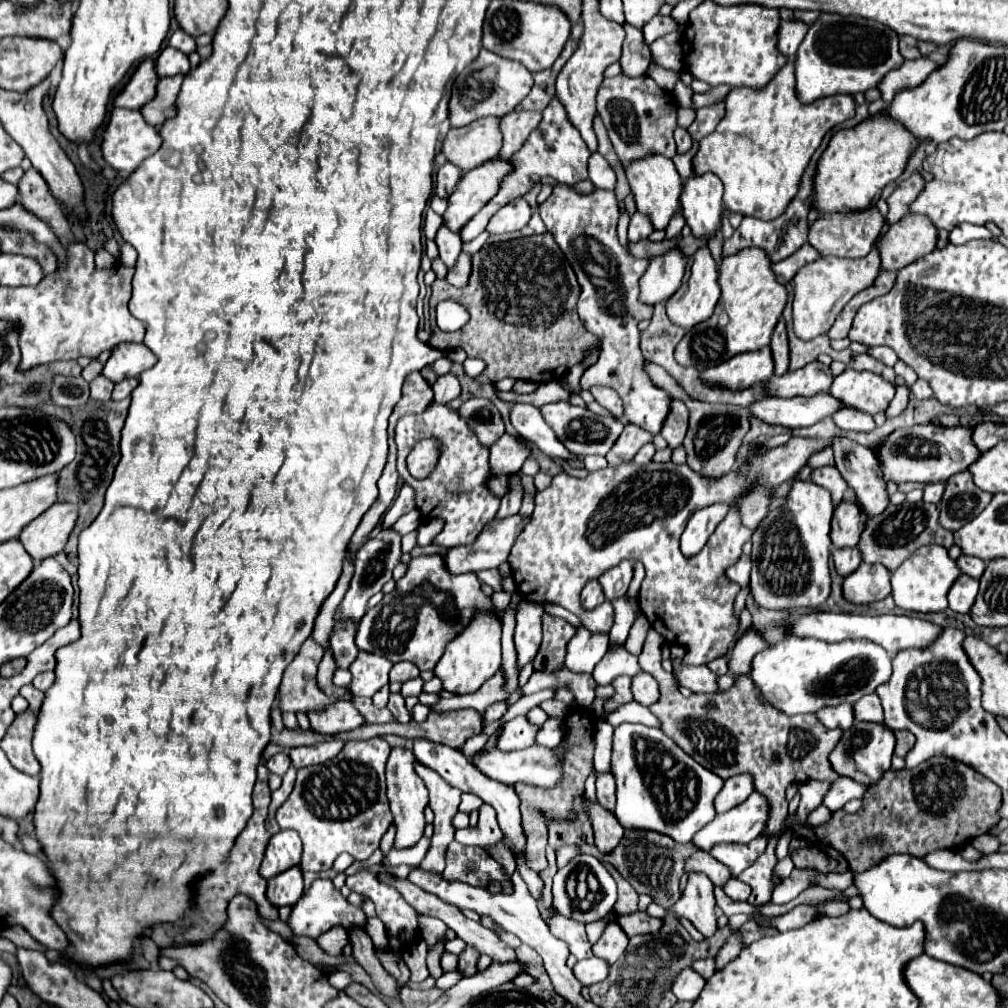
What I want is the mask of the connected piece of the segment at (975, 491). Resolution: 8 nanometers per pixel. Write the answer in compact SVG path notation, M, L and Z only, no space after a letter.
M968 470L952 476L946 480L946 490L944 490L944 496L940 500L940 524L946 528L946 530L952 530L956 532L958 528L962 528L962 524L968 524L974 516L978 516L978 512L982 512L992 500L992 494L990 492L982 492L974 482L972 482L972 476Z

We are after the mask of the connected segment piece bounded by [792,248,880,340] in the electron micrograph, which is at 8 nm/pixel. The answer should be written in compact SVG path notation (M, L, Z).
M878 248L868 256L850 260L836 256L822 256L820 260L806 264L794 276L794 332L802 340L812 340L820 334L826 334L842 308L862 290L866 290L880 272Z

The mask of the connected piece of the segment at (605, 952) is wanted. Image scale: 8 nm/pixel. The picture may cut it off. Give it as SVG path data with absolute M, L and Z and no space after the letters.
M610 922L602 934L602 938L592 946L594 956L600 960L606 960L608 964L614 964L626 950L628 936L622 932L622 928L616 922Z

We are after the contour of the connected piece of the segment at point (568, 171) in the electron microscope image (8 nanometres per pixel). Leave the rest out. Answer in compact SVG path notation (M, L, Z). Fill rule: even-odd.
M554 98L550 102L550 106L544 110L544 118L540 122L540 126L530 134L530 140L526 140L526 144L514 154L514 172L510 176L506 176L506 180L502 182L498 194L490 200L490 204L486 204L476 216L472 216L462 228L460 228L460 236L462 242L470 242L474 240L478 234L482 234L486 230L488 220L510 200L524 196L526 192L530 192L530 188L534 186L534 178L554 178L556 182L564 182L564 184L576 184L588 178L588 158L590 158L590 150L584 144L584 140L580 138L580 132L570 124L566 110L562 108L562 104L558 102L558 98Z

